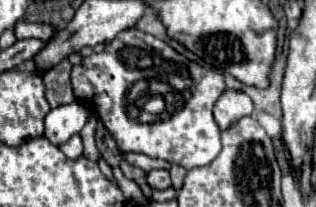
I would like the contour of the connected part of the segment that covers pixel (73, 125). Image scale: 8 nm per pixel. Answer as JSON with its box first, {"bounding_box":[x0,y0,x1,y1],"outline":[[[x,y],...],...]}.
{"bounding_box":[45,101,89,145],"outline":[[[73,101],[71,105],[61,105],[57,109],[51,109],[49,115],[45,117],[45,137],[51,143],[61,145],[83,129],[87,117],[89,109],[81,101]]]}

